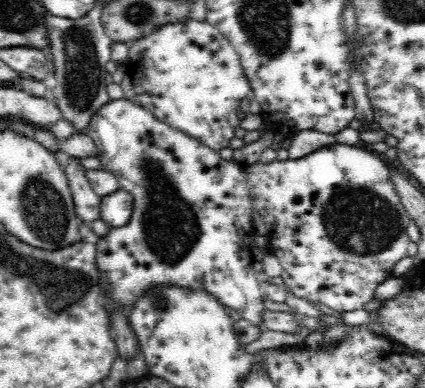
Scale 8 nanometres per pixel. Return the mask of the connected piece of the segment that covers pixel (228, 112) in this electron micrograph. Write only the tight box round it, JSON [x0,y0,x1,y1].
[122,20,252,152]

